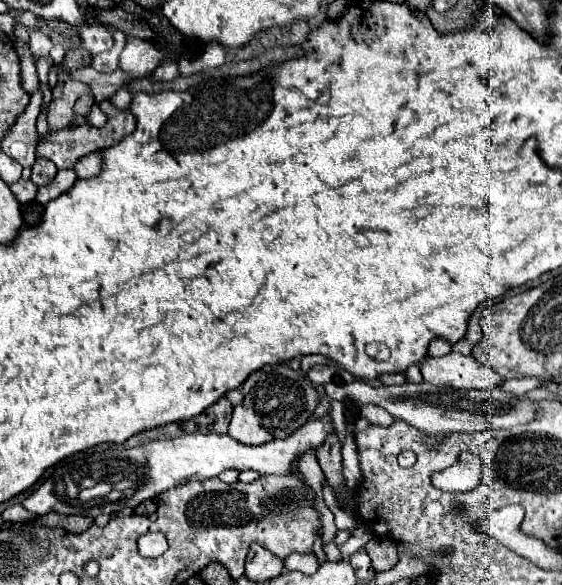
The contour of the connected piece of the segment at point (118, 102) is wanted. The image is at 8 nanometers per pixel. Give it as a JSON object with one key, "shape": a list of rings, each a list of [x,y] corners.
{"shape":[[[123,86],[123,88],[119,88],[111,98],[109,98],[109,102],[111,104],[115,104],[117,108],[121,108],[121,110],[125,110],[125,108],[129,108],[131,106],[131,94],[129,94],[129,90],[127,90],[127,86]]]}

